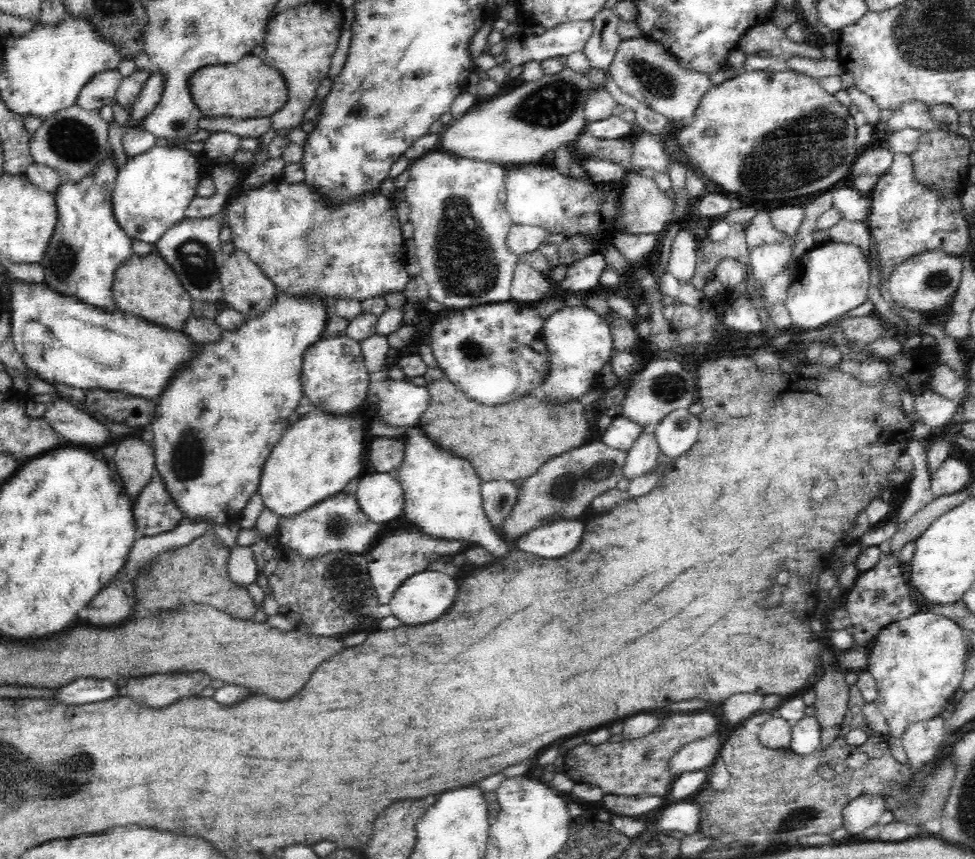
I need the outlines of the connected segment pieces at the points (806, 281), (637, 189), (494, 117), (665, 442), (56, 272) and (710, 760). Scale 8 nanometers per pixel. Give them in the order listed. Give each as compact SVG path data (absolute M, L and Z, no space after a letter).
M830 240L814 246L799 257L797 268L784 303L798 328L822 329L824 324L828 325L868 300L870 280L873 279L872 263L862 248L854 244Z
M626 173L622 179L622 210L614 220L620 232L628 234L661 234L673 223L674 195L672 188L668 196L655 185L652 178L636 173Z
M568 65L556 74L542 75L542 78L534 82L524 83L508 94L494 95L494 98L486 104L472 106L464 116L454 119L450 128L440 138L440 148L448 150L448 153L472 160L494 161L500 165L516 167L519 165L536 164L542 160L548 152L556 152L559 146L571 147L578 136L584 133L587 120L584 114L584 102L588 92L606 86L608 73L592 67L587 73L572 71Z
M678 408L667 413L656 424L648 424L644 430L654 431L661 452L671 461L696 444L701 430L701 419L700 416L690 413L688 408Z
M110 149L91 172L78 181L60 181L55 189L58 222L47 245L46 258L39 263L44 269L43 283L50 289L77 297L86 304L102 309L116 309L113 300L115 270L132 256L132 239L117 223L112 195L118 170Z
M720 732L708 738L700 738L696 742L686 744L669 764L669 772L674 778L686 772L708 769L719 757L725 740L722 740Z

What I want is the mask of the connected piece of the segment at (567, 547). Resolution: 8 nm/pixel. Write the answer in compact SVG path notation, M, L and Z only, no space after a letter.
M556 517L539 523L516 540L516 548L540 558L558 558L574 552L583 538L585 523L580 519Z

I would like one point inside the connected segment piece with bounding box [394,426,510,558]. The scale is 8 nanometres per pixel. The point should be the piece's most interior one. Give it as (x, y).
(442, 495)

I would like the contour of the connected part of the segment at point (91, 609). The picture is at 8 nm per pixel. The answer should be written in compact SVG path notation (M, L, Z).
M110 580L91 598L88 608L80 612L80 618L86 612L90 624L118 624L118 620L126 620L132 612L128 602L129 597Z

